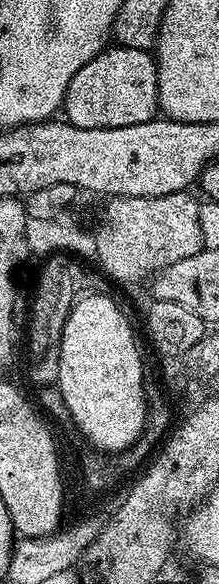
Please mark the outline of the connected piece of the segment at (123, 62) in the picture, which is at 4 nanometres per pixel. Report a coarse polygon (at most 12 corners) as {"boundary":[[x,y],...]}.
{"boundary":[[118,44],[73,80],[77,128],[129,128],[160,113],[155,59]]}

